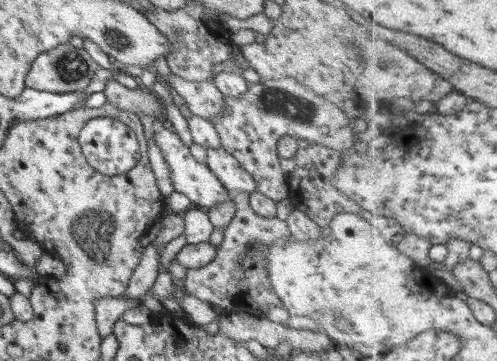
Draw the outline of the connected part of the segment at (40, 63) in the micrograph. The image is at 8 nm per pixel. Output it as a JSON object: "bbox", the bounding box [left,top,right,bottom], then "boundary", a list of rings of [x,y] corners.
{"bbox":[24,42,97,93],"boundary":[[[68,42],[57,45],[48,52],[41,53],[29,68],[25,75],[24,88],[40,90],[48,93],[73,93],[83,91],[89,84],[97,69],[97,65],[86,51],[79,47],[73,47]]]}

